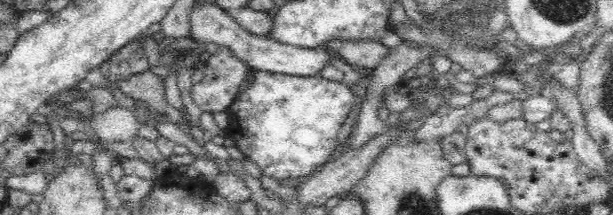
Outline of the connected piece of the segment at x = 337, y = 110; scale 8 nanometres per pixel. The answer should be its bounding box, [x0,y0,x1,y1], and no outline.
[226,71,358,181]

